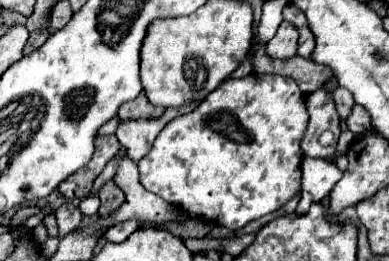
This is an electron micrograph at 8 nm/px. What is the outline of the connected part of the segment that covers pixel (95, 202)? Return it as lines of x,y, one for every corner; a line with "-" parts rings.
88,196
80,202
80,210
86,214
86,216
96,216
98,214
98,208
100,208
100,200
96,196

